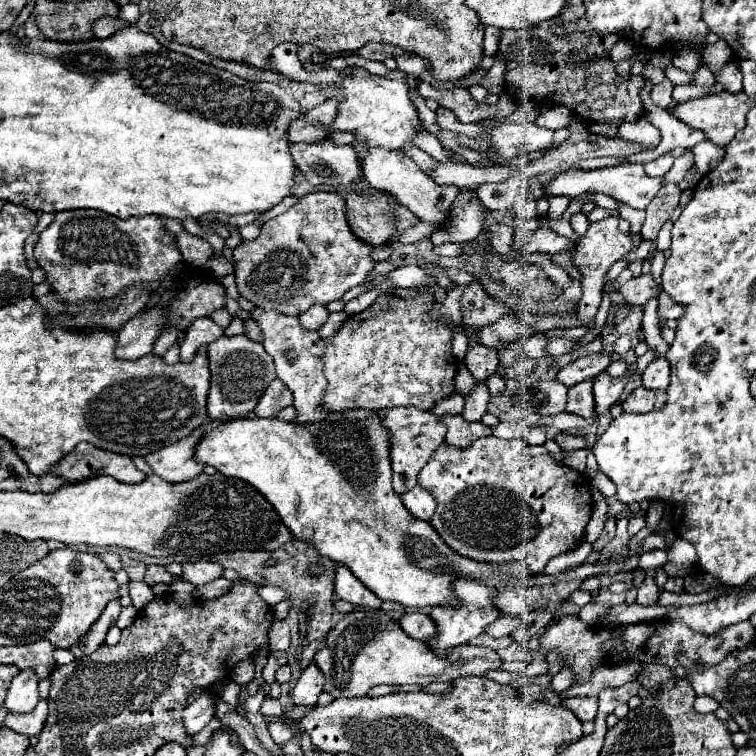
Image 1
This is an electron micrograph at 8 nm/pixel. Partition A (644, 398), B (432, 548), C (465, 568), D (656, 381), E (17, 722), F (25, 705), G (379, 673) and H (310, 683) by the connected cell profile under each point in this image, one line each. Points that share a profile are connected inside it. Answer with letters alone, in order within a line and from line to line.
A
B C
D
E
F
G
H

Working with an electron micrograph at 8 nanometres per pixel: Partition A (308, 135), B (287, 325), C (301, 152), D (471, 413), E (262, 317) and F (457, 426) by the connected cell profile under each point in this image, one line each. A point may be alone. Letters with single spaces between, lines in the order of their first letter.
A
B E
C
D
F

